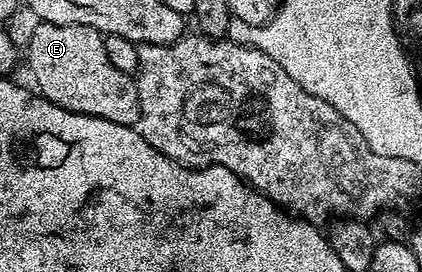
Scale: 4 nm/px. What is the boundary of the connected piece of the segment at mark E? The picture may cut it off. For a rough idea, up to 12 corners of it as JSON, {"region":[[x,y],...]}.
{"region":[[36,24],[29,71],[41,98],[85,115],[134,126],[134,76],[87,25]]}

